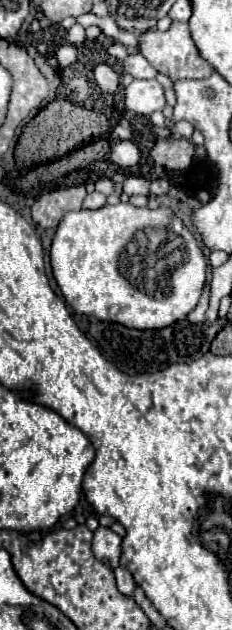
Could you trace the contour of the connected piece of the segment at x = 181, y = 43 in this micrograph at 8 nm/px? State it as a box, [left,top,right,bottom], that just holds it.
[138,22,214,80]

